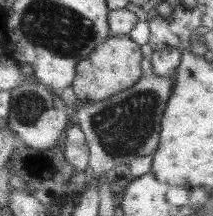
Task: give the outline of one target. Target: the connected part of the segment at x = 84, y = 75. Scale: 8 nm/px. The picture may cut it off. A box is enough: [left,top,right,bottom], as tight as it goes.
[73,35,145,103]

